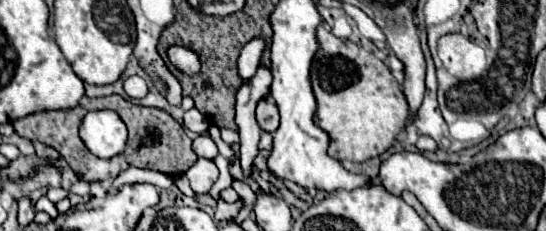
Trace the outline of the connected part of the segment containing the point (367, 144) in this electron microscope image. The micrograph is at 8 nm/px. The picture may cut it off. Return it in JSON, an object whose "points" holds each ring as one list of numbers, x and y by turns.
{"points":[[318,26,320,58,312,74,318,100,314,122,330,134,328,154,336,160,366,162,386,152,406,126,410,106,390,68,352,40,336,38,326,26]]}

